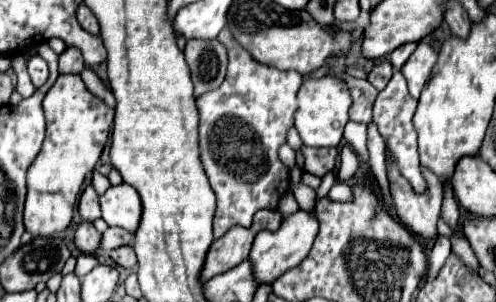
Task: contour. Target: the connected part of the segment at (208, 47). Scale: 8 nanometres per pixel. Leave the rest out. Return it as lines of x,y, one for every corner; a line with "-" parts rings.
217,39
187,41
185,59
191,69
195,97
217,89
223,83
227,71
227,51

